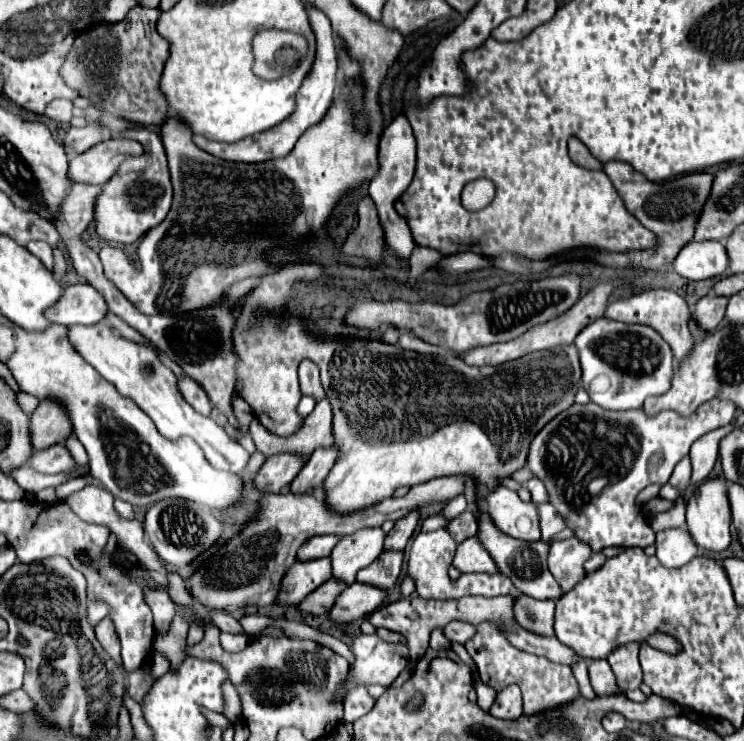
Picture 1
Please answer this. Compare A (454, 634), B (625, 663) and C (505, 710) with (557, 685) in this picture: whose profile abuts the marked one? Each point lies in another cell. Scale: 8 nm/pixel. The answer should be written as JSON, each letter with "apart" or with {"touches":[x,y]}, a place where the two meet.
{"A":{"touches":[472,636]},"B":"apart","C":{"touches":[520,693]}}

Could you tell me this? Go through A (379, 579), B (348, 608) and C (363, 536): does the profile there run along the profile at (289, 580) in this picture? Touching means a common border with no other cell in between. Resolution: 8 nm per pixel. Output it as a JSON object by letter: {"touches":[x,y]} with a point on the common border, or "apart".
{"A":"apart","B":"apart","C":{"touches":[330,567]}}

